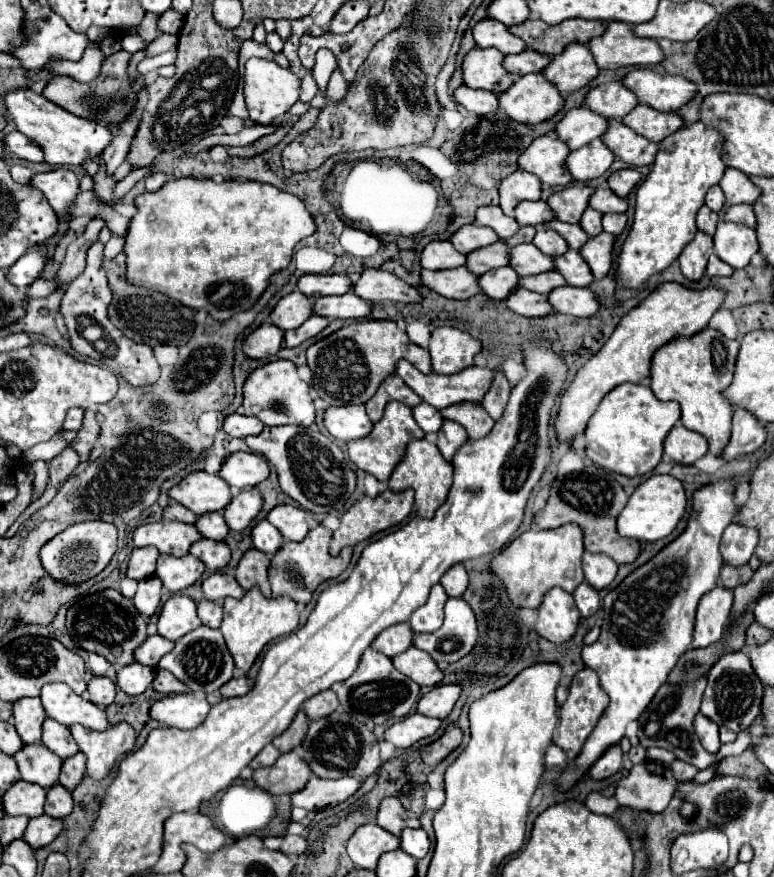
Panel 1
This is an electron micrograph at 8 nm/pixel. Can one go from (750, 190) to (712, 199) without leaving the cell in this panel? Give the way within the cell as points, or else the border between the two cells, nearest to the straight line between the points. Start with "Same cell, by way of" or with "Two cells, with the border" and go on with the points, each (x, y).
Two cells, with the border (718, 185), (721, 187), (721, 190), (724, 194), (724, 204), (722, 207), (722, 212)

